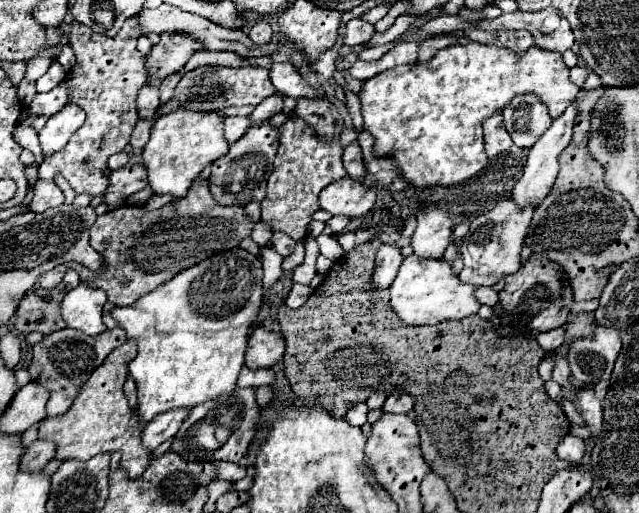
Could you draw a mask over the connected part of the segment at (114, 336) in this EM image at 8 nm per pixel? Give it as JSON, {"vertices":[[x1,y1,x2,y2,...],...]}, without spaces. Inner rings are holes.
{"vertices":[[66,327,52,335,46,335,40,343,36,343,32,347,32,361,28,365,28,373,32,375,32,383,44,385,50,391,50,399,46,403,48,417,56,417,56,415,62,415,64,411,68,411,80,385,84,385,88,381,90,371,94,371,98,365,102,365,104,359,110,355,110,351,120,347,124,341,126,341,124,331,120,331,120,327,106,329,104,333,100,333,96,337,80,335,80,331,72,331]]}

